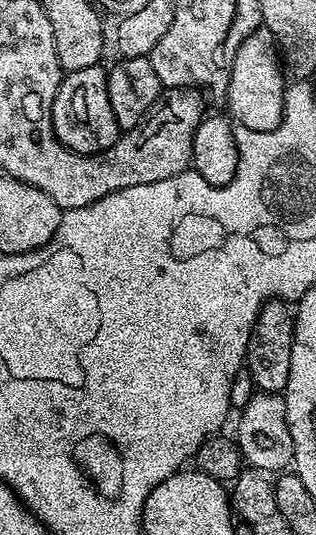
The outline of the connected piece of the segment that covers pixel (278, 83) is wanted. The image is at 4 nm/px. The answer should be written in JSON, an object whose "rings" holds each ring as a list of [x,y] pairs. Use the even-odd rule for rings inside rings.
{"rings":[[[261,24],[249,38],[236,45],[234,52],[227,86],[230,117],[242,128],[258,132],[276,129],[283,117],[287,82],[283,80],[285,72],[273,34]]]}

